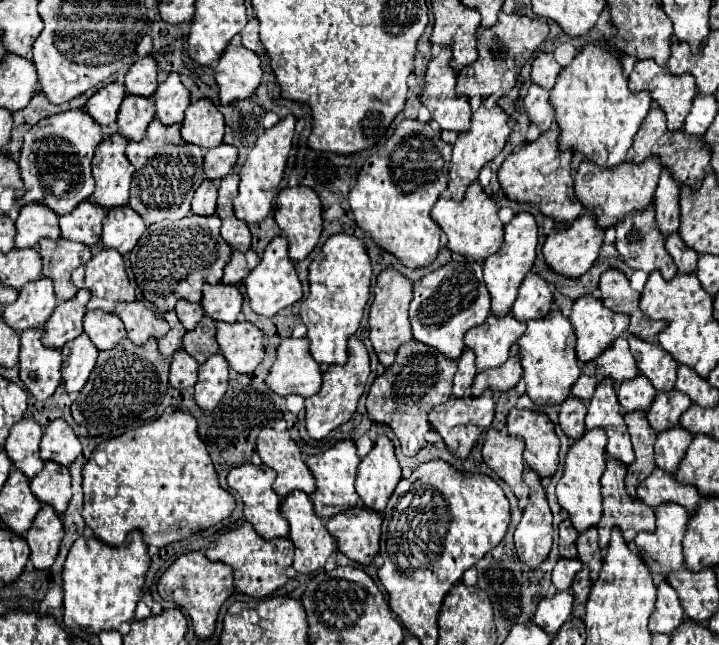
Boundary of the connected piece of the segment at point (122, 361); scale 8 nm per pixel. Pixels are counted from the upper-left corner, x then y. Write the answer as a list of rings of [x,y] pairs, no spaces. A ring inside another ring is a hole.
[[[123,338],[115,348],[99,352],[97,364],[79,392],[79,398],[71,406],[71,416],[79,426],[89,430],[89,436],[115,438],[147,420],[155,420],[167,406],[173,408],[195,408],[195,400],[187,390],[175,390],[167,382],[169,360],[159,354],[157,340],[147,340],[143,348],[135,348],[131,340]]]

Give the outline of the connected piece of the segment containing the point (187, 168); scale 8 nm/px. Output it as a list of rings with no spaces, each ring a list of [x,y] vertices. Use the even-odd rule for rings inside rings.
[[[153,120],[141,142],[129,142],[127,160],[135,166],[135,176],[131,182],[129,206],[139,212],[145,224],[155,224],[161,220],[181,220],[191,212],[191,198],[195,188],[205,180],[203,176],[203,150],[183,144],[179,136],[181,124],[163,126]]]

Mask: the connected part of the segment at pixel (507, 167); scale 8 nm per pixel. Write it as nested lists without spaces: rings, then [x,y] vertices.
[[[553,128],[551,132],[543,132],[535,142],[523,144],[519,150],[515,150],[507,160],[501,164],[497,176],[499,184],[503,188],[503,194],[509,200],[515,202],[527,202],[539,208],[539,212],[555,222],[569,224],[575,218],[583,214],[583,208],[575,204],[575,198],[571,196],[573,188],[573,174],[571,174],[571,156],[567,152],[559,152],[555,148],[555,140],[559,136],[559,130]]]

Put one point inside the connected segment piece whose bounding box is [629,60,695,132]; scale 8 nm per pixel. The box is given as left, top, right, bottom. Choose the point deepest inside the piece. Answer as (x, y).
(673, 94)

